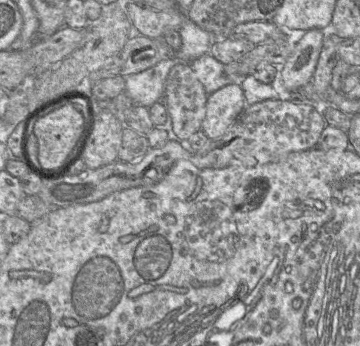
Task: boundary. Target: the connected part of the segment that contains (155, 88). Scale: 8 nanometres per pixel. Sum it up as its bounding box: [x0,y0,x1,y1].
[124,56,184,107]

